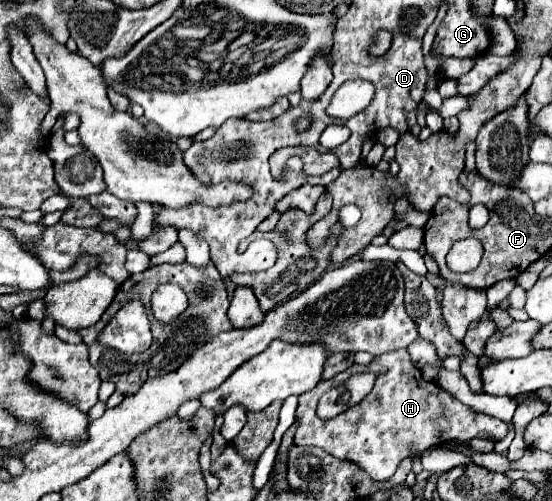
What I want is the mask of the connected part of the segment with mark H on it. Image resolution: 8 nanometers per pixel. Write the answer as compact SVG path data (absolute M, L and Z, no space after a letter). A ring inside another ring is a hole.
M395 350L377 356L369 366L353 364L345 372L329 380L321 380L311 392L299 396L295 418L299 420L295 444L319 446L339 460L357 462L373 480L391 478L399 462L411 452L423 452L425 448L441 446L445 442L465 442L483 432L495 440L503 440L507 434L507 424L499 418L479 414L447 394L435 382L423 380L421 370L411 364L407 350ZM359 372L371 372L377 376L373 390L359 404L347 408L335 418L321 420L315 414L321 394L333 388L341 388L353 374Z

